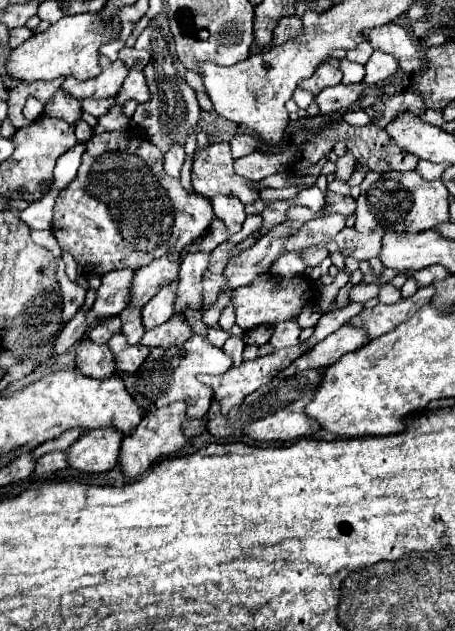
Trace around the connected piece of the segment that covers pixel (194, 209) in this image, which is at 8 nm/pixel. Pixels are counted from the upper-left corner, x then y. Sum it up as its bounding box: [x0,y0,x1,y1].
[52,131,214,275]

